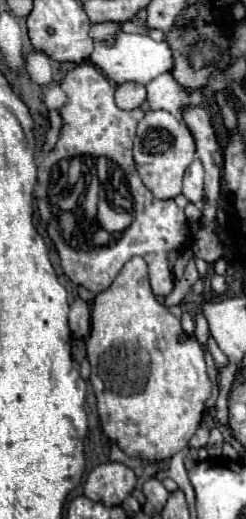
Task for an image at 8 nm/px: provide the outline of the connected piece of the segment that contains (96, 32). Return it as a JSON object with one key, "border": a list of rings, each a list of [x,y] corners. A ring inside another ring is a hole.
{"border":[[[98,22],[98,24],[90,24],[90,36],[92,36],[92,40],[110,46],[110,44],[114,44],[116,34],[120,32],[120,28],[122,28],[122,22]]]}

